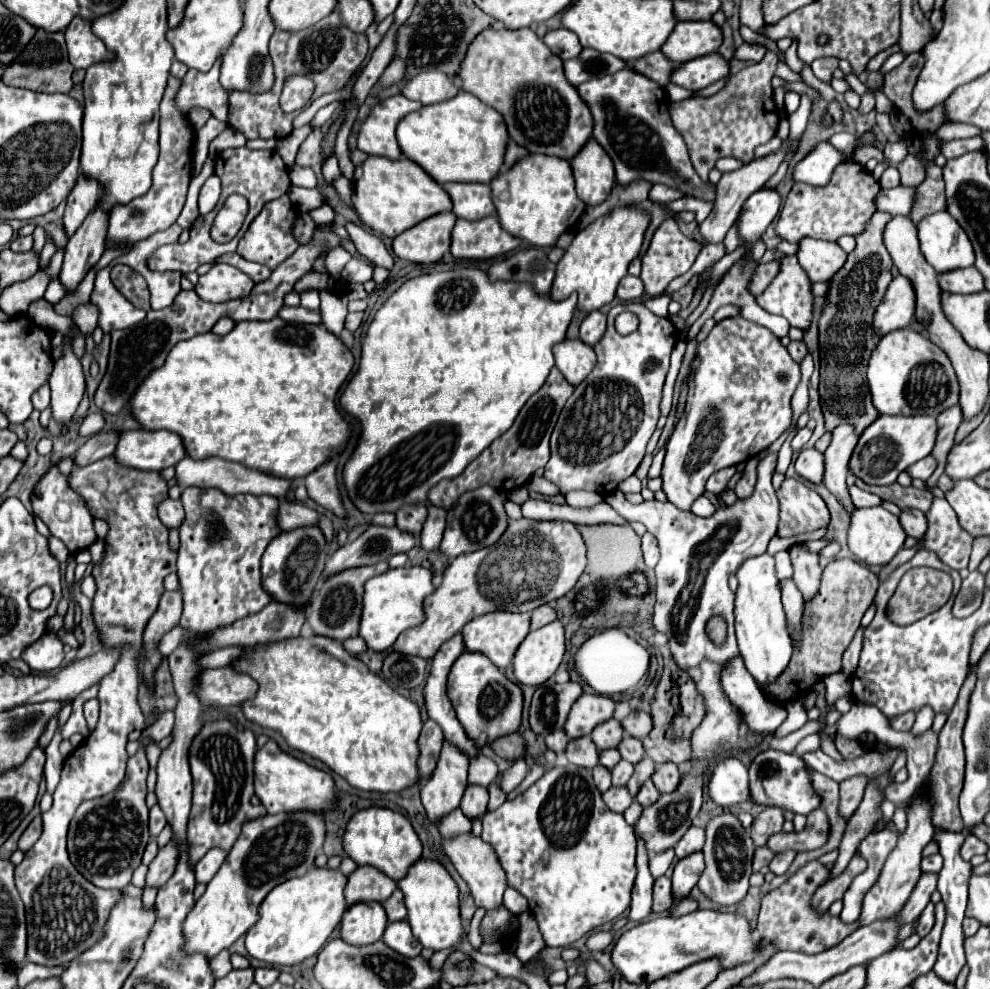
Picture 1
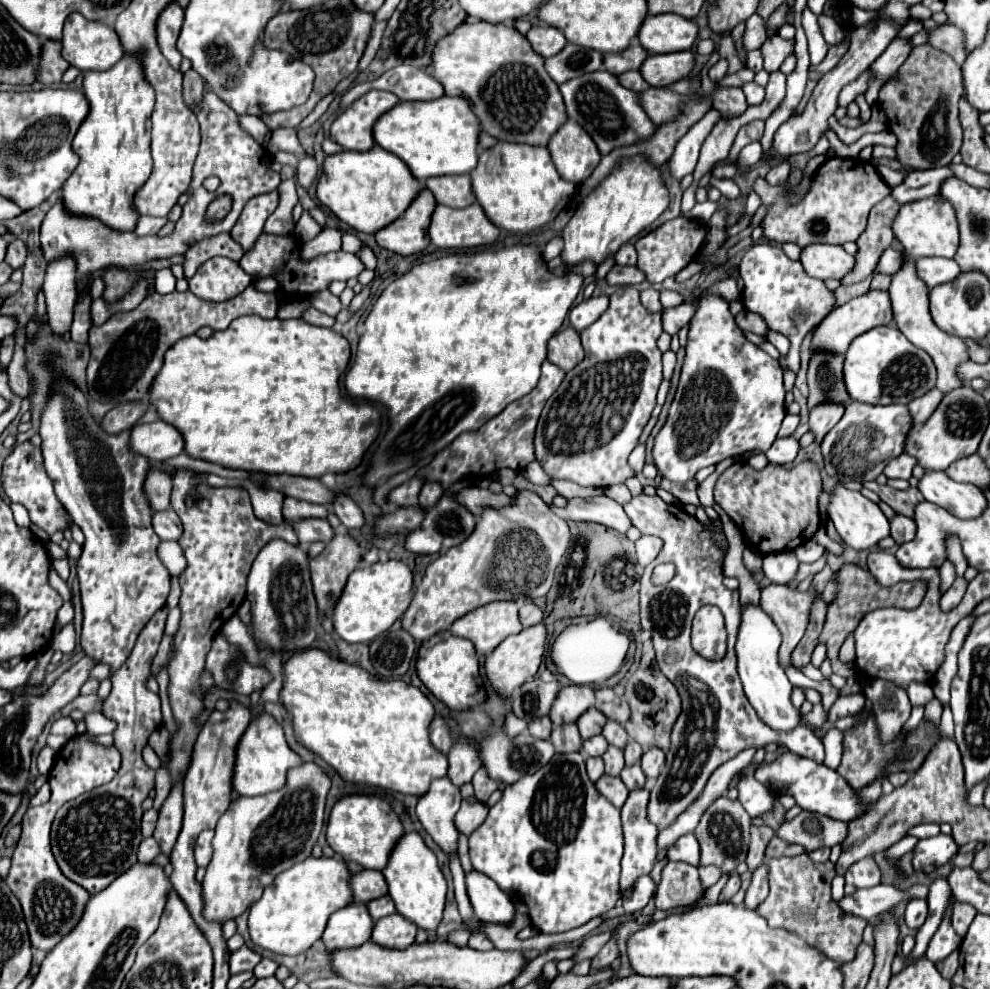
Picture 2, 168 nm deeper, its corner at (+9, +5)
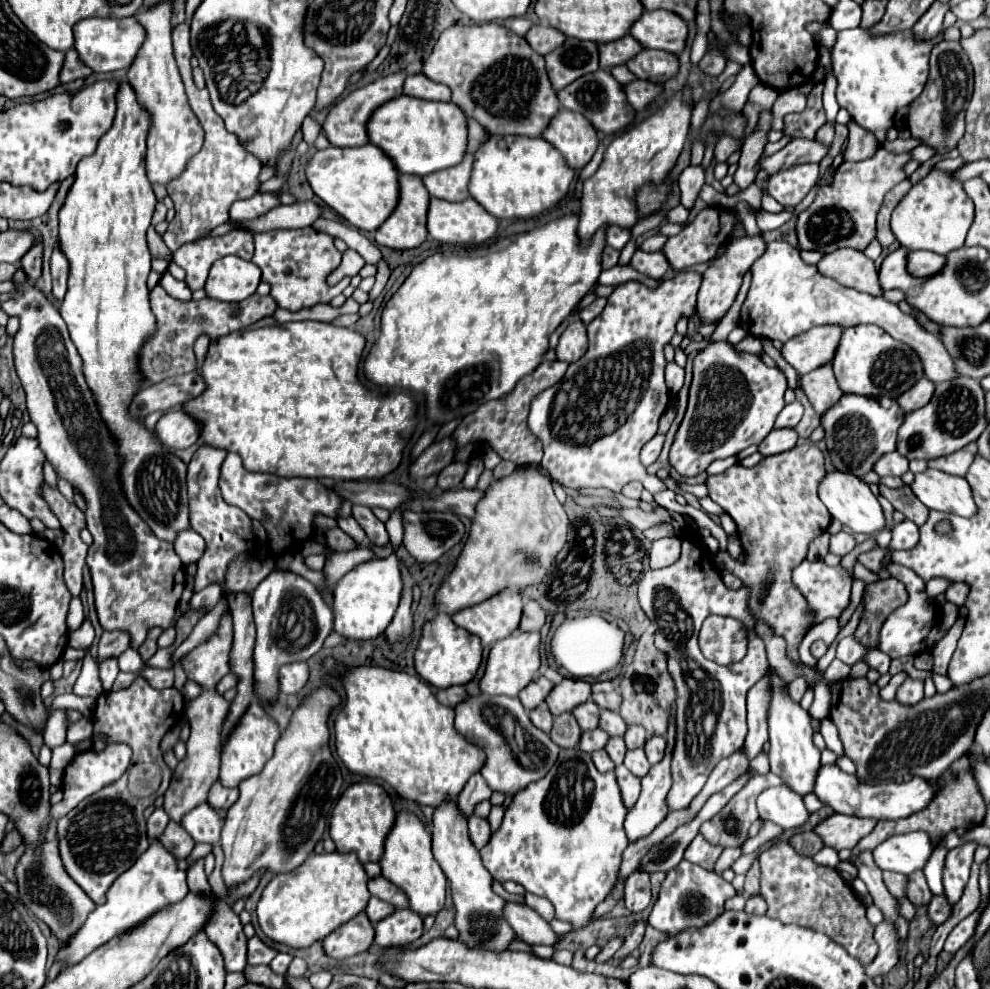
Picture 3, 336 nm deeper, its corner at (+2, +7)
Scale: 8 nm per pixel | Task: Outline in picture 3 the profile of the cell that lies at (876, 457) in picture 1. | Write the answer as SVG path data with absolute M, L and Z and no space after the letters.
M845 393L831 409L821 415L821 427L825 429L825 443L837 471L847 471L857 477L865 477L873 469L877 457L895 451L897 429L901 425L901 407L889 397L863 397Z

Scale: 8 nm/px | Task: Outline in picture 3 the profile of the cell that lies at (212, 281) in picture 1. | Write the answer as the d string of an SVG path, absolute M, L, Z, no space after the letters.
M223 257L213 263L205 283L207 297L217 301L243 301L255 293L261 281L261 269L241 257Z

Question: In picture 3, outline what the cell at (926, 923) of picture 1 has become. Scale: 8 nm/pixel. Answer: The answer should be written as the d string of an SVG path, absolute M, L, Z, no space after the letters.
M935 895L933 897L933 901L929 903L929 907L927 907L927 913L929 913L929 919L935 923L935 925L941 925L941 923L945 923L949 917L951 917L951 913L953 913L953 905L947 901L947 897L943 897L943 895Z

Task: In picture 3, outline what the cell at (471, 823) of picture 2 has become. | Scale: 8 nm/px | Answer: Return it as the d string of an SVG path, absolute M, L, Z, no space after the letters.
M469 817L469 837L473 841L473 845L477 849L481 849L489 837L491 837L491 829L489 829L489 821L487 819L481 819L481 817Z

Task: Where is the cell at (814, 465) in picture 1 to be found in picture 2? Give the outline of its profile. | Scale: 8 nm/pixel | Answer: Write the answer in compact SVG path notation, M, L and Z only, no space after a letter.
M784 437L784 439L776 439L774 445L766 451L770 463L776 463L776 465L790 465L794 463L794 459L798 457L798 451L800 451L800 445L794 437Z

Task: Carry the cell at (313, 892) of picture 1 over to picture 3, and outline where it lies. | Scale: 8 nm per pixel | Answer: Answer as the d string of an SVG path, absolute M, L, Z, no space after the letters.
M313 853L291 873L277 873L257 905L259 925L267 937L289 947L309 947L361 913L369 901L367 873L357 853Z

